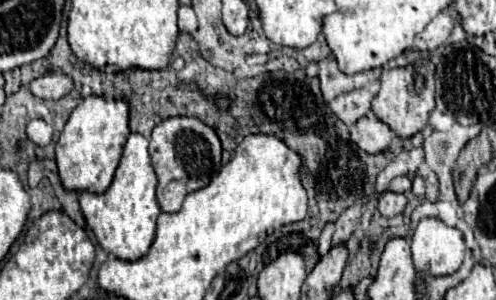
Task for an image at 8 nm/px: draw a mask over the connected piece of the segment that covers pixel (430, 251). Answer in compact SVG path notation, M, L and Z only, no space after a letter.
M423 218L411 238L413 264L421 276L445 276L459 270L465 254L463 234L439 218Z

